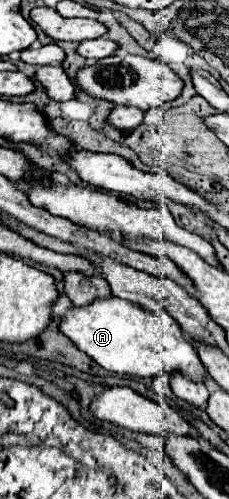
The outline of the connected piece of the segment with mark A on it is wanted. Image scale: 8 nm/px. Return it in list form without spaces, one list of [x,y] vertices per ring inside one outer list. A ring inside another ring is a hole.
[[[118,297],[98,299],[86,307],[70,309],[60,323],[60,329],[70,337],[80,351],[90,355],[106,371],[132,377],[158,377],[158,373],[182,373],[192,381],[212,383],[206,373],[198,351],[184,337],[178,321],[174,321],[166,311],[146,311],[132,301],[122,301]]]

